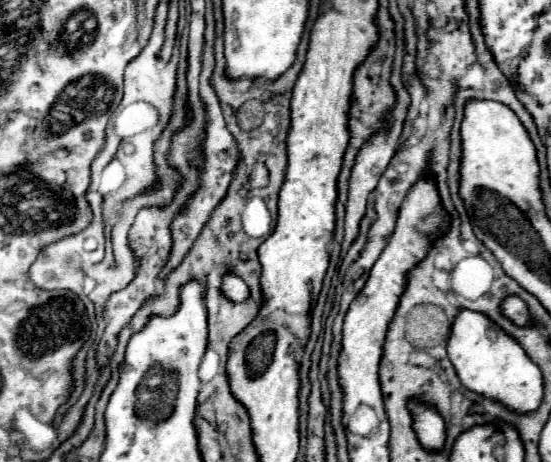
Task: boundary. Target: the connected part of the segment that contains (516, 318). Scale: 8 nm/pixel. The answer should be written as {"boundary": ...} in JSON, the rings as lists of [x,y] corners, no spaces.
{"boundary":[[[509,296],[509,298],[501,304],[501,308],[503,308],[505,316],[509,316],[509,318],[511,318],[515,324],[519,324],[519,326],[527,326],[527,324],[533,322],[531,316],[529,316],[529,310],[527,310],[527,306],[525,306],[525,302],[523,302],[519,296]]]}

